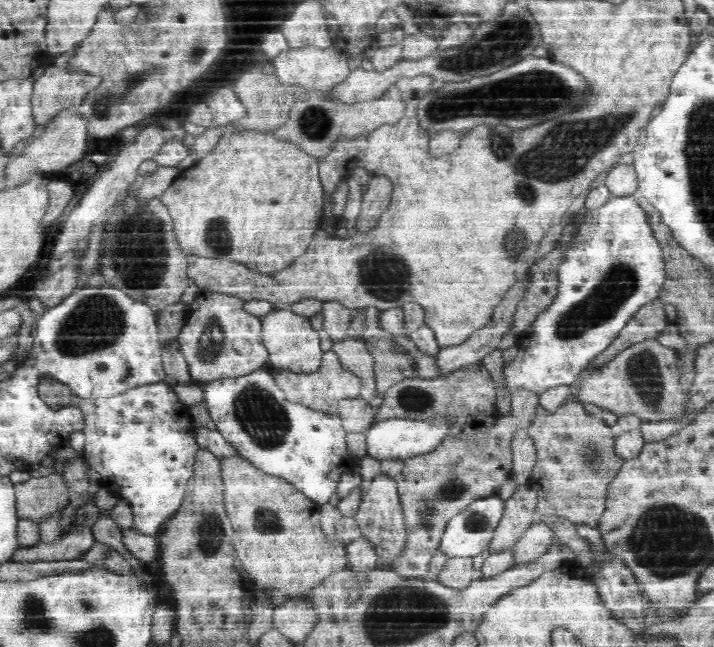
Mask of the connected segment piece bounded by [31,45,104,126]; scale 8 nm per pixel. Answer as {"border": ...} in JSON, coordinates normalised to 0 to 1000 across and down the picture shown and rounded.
{"border":[[[104,70],[95,80],[71,88],[59,117],[49,124],[43,165],[50,192],[66,195],[87,168],[115,161],[123,144],[143,130],[146,124],[143,116],[99,105],[101,90],[109,83],[109,74],[109,70]]]}

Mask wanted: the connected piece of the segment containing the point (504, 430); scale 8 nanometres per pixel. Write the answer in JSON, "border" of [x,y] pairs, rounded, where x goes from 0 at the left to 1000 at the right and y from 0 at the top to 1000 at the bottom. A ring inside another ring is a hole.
{"border":[[[723,598],[716,612],[718,643],[703,645],[686,671],[667,675],[665,685],[664,677],[644,680],[622,675],[599,699],[570,708],[569,720],[553,736],[567,836],[542,878],[569,896],[599,895],[602,870],[615,850],[615,838],[627,805],[653,788],[665,773],[695,764],[700,750],[714,737],[717,666],[728,657],[738,662],[745,652],[756,609],[756,604]]]}

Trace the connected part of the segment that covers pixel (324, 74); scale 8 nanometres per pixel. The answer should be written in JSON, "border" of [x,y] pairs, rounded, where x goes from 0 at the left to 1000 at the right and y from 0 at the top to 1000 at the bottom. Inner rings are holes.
{"border":[[[433,68],[417,74],[403,73],[381,93],[384,116],[395,133],[423,133],[429,139],[443,138],[464,142],[476,131],[486,117],[490,117],[490,102],[487,102],[489,87],[480,77],[468,71],[448,74]]]}

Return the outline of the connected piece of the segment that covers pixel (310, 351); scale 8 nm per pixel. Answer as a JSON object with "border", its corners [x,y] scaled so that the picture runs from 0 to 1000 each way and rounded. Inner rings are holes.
{"border":[[[401,476],[387,478],[368,490],[367,526],[377,544],[377,567],[406,570],[420,577],[436,577],[451,566],[454,541],[448,513],[440,509],[434,490],[409,482]]]}

